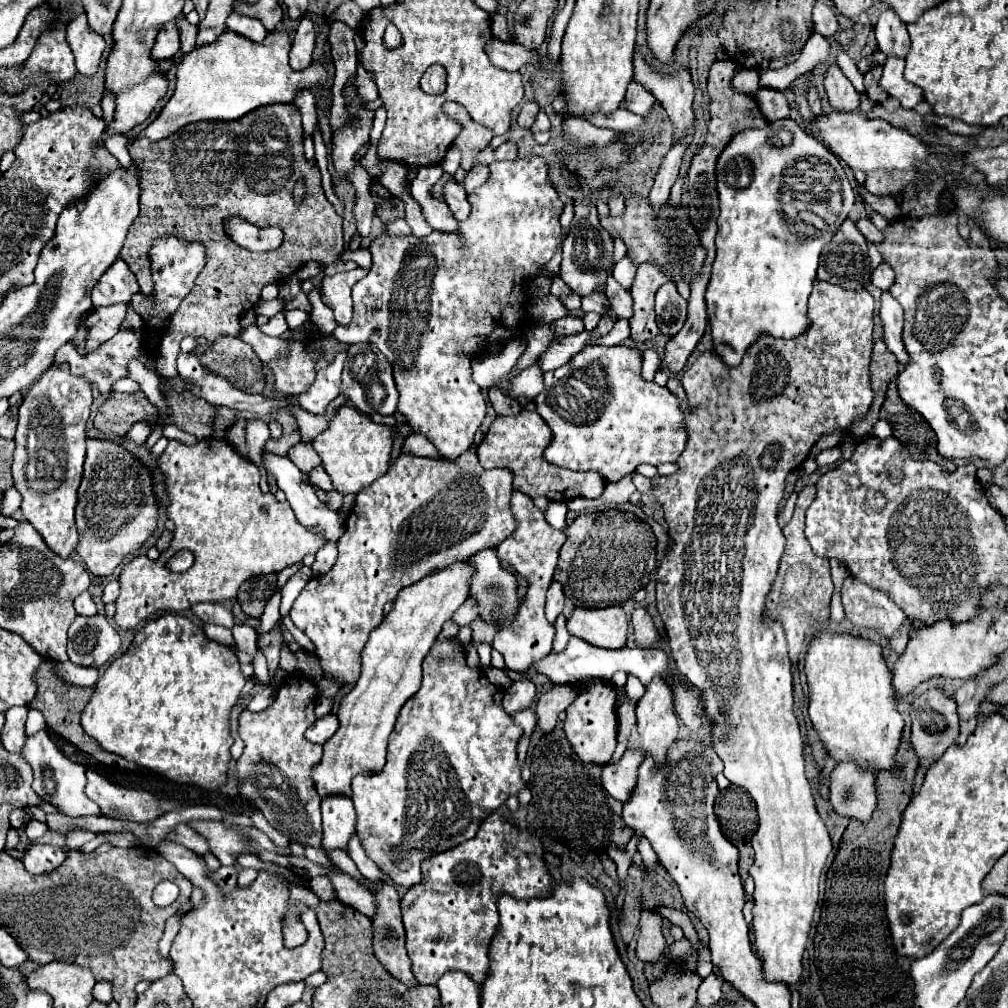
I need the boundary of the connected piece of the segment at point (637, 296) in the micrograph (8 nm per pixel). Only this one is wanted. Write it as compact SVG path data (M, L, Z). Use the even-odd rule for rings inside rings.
M652 263L640 265L636 269L636 277L630 289L630 295L634 299L634 317L630 319L632 341L640 343L654 339L658 335L656 315L654 315L654 293L666 281L668 277L664 277L664 273L658 271L658 267Z

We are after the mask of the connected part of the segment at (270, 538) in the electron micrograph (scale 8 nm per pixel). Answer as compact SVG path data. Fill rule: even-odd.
M204 439L196 445L188 447L180 441L170 441L164 453L160 455L160 469L166 475L166 487L170 505L166 509L168 517L176 523L172 545L166 553L160 555L158 561L150 561L148 557L140 555L134 557L128 565L124 565L118 581L120 581L120 597L116 599L116 615L114 621L120 629L128 631L134 629L142 619L150 617L156 611L184 611L190 609L194 603L212 601L212 603L224 603L226 599L234 599L238 593L238 587L258 575L278 573L284 567L290 567L294 563L300 563L304 555L316 553L322 543L312 535L310 531L304 531L300 523L296 523L296 515L287 501L276 501L274 495L262 493L260 483L260 469L242 459L232 445L216 439ZM178 551L190 551L194 555L194 565L184 573L174 573L166 567L170 557L174 557Z

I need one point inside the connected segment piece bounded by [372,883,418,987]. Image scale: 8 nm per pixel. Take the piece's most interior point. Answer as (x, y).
(389, 949)

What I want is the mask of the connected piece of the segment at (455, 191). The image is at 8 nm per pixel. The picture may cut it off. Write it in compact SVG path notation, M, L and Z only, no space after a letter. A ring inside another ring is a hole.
M452 177L452 179L448 179L448 181L446 181L446 185L444 185L444 199L446 199L446 203L448 203L450 211L454 213L454 217L456 217L458 221L468 219L468 215L470 215L468 193L466 193L466 189L464 189L462 185L458 185L458 183L456 183L456 179L454 179L454 177Z

